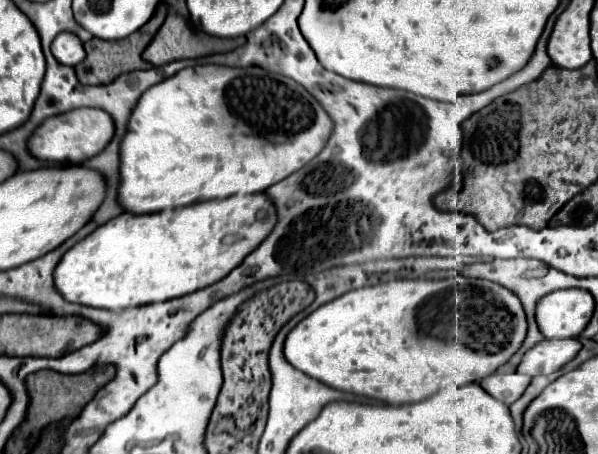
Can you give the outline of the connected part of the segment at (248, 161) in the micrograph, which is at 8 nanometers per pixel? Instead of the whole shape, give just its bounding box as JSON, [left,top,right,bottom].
[118,65,332,215]

